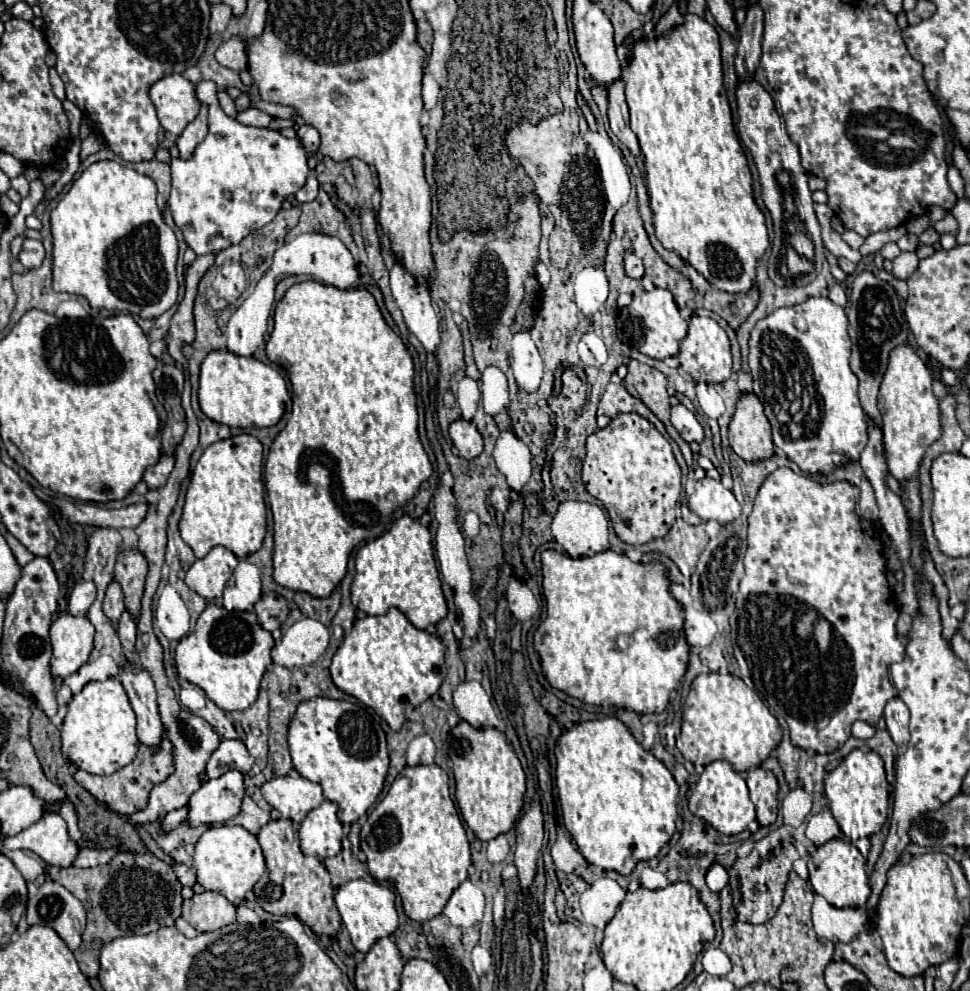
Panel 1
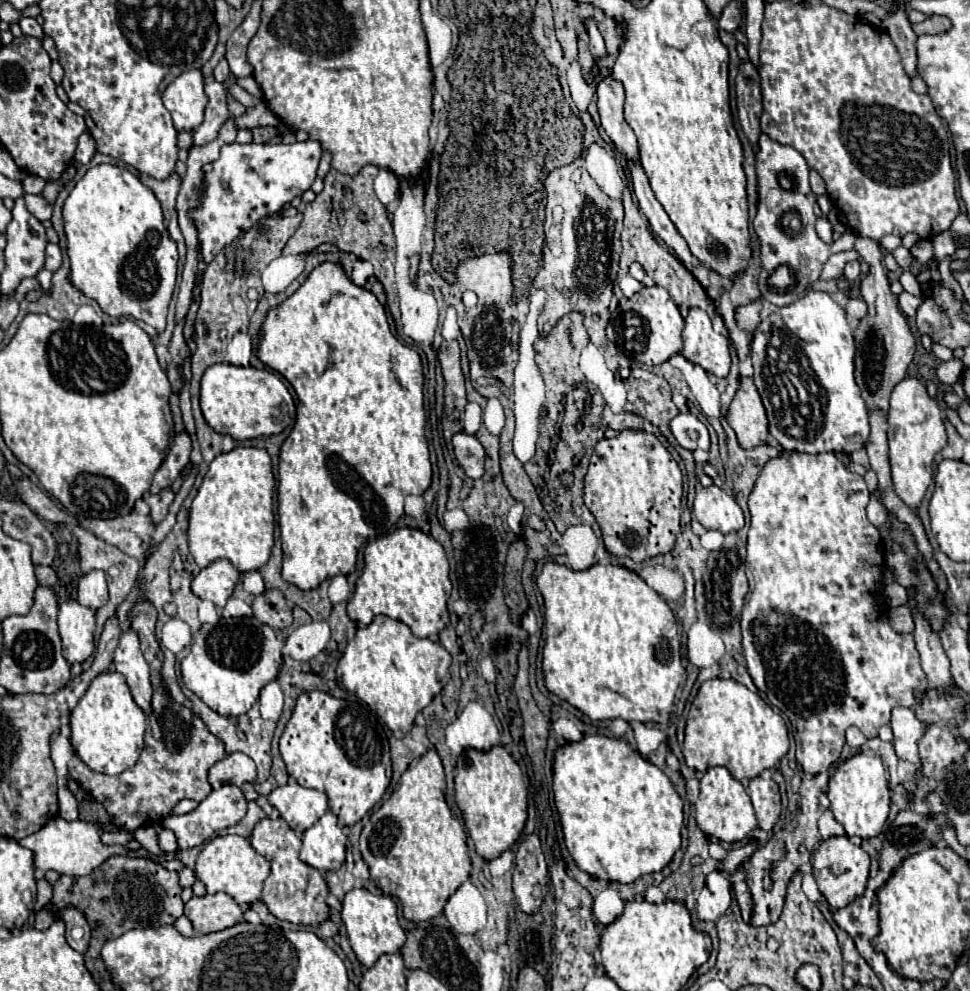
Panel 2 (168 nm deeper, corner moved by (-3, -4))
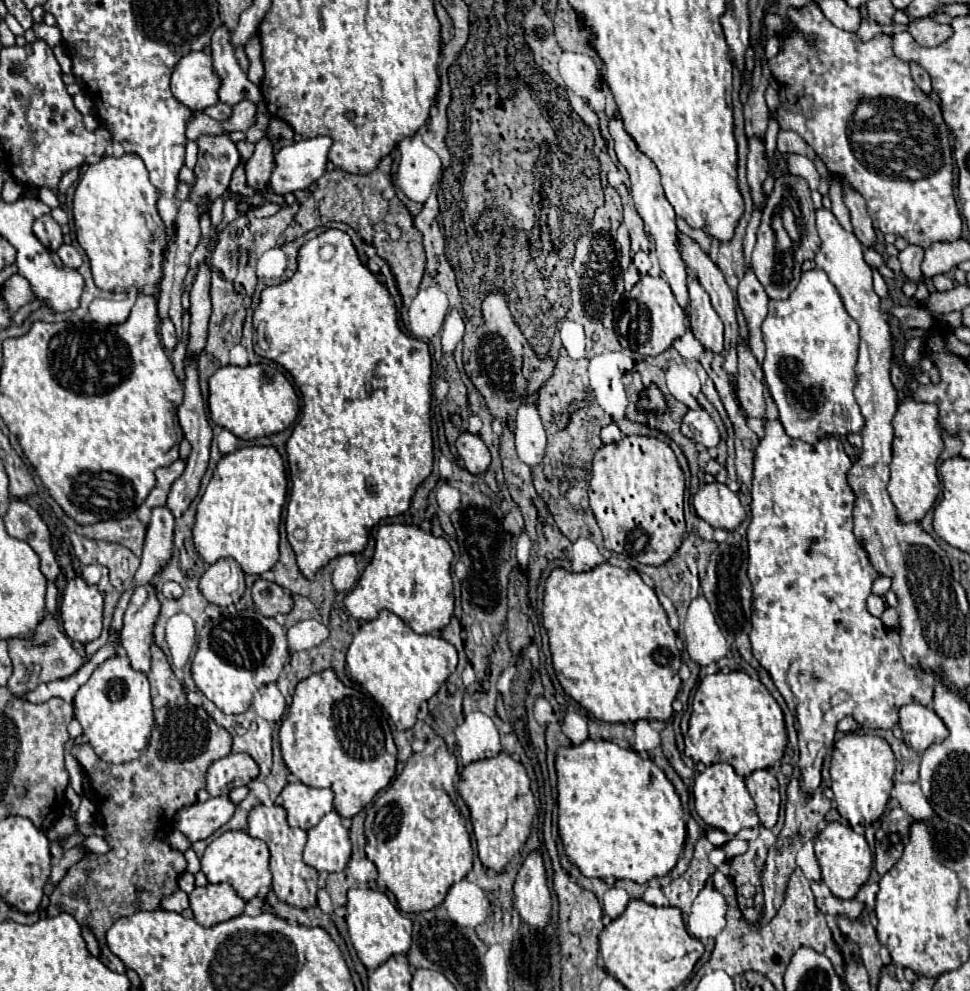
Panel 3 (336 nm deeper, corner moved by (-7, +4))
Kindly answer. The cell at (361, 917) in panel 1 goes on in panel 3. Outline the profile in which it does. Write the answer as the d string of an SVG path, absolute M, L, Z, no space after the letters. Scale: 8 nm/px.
M351 889L345 909L347 909L345 921L349 927L351 943L357 951L359 961L369 971L383 965L389 957L409 951L413 923L411 923L411 919L407 919L399 913L399 909L389 901L389 897L385 893L371 891L371 889Z

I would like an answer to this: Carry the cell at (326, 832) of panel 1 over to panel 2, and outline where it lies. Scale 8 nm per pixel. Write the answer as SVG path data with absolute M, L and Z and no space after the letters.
M327 811L303 833L301 861L323 873L335 871L345 861L345 843L347 837L337 825L337 815L333 811Z

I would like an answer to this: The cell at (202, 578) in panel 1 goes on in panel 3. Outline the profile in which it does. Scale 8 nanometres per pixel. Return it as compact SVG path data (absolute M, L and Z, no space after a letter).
M219 559L203 573L199 589L209 603L227 607L237 603L245 593L245 573L235 559Z

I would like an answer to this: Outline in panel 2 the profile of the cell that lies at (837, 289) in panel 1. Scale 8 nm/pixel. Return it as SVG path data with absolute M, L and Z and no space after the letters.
M853 297L853 299L849 299L849 301L847 301L845 311L847 311L849 321L857 321L857 319L859 319L859 315L863 315L863 311L867 311L867 305L863 303L863 299L861 299L861 297Z

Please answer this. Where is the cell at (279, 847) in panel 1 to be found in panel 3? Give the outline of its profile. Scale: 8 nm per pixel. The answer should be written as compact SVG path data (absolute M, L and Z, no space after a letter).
M257 805L247 815L247 833L251 837L263 839L271 851L269 871L273 875L273 891L287 905L307 909L317 903L317 871L303 861L303 847L307 833L303 829L293 829L287 823L287 811L281 805Z

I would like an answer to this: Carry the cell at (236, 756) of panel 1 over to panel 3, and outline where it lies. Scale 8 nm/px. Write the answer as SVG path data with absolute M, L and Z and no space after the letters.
M229 753L211 763L207 769L207 791L213 797L229 795L231 789L247 785L259 775L259 767L249 755L243 753Z

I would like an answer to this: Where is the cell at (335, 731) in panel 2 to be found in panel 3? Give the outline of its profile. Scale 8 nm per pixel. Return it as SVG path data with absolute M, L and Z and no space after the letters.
M333 669L313 673L307 679L299 681L289 705L289 713L279 729L281 755L289 771L309 787L327 787L335 793L335 811L341 817L357 815L371 799L385 789L395 775L397 747L391 737L389 723L381 705L367 693L343 685Z

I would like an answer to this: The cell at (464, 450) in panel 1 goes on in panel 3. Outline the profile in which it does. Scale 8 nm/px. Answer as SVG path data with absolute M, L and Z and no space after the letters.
M463 433L457 439L457 453L463 459L463 467L473 473L473 475L481 475L487 471L489 463L491 463L491 455L485 447L485 443L481 441L479 435L471 435L471 433Z

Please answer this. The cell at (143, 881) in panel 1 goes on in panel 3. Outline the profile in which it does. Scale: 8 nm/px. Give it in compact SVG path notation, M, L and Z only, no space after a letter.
M157 645L151 647L151 653L153 653L153 661L151 661L151 669L149 669L147 677L151 683L155 725L153 725L153 733L151 733L147 751L139 759L115 765L115 763L103 761L87 741L81 745L73 745L73 749L71 749L71 755L79 761L79 765L83 767L83 771L89 777L93 799L99 801L97 811L95 811L95 821L107 831L105 841L109 843L111 849L103 855L87 853L79 863L69 867L67 875L61 879L61 883L49 895L51 903L47 909L47 915L51 915L51 917L65 911L65 913L73 915L79 923L87 923L87 927L91 929L91 933L99 941L99 947L101 947L99 959L111 971L117 971L117 973L125 973L125 965L107 947L107 943L105 943L107 929L111 927L111 923L115 923L115 919L121 919L125 915L133 915L135 911L159 909L161 897L167 897L179 889L177 879L179 879L181 871L185 871L187 861L185 861L183 853L173 851L167 843L167 833L171 829L169 819L173 819L173 815L181 807L193 805L197 801L197 791L205 787L207 767L215 759L231 753L231 735L223 727L219 727L201 707L187 703L181 681L175 677L167 657L163 655L163 651Z

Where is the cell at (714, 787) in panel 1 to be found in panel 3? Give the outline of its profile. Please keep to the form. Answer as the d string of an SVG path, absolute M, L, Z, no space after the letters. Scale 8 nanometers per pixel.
M729 763L709 765L693 783L695 811L711 827L717 827L729 835L737 835L745 827L757 827L759 817L755 813L753 797L749 795L743 777L739 777Z

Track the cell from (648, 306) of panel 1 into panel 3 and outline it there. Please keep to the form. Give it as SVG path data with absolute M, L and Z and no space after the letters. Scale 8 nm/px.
M645 275L615 307L615 333L625 349L641 355L659 355L685 333L685 311L679 307L669 283L661 277Z

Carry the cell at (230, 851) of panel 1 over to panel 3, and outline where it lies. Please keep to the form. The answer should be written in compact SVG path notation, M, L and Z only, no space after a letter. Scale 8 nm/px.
M227 831L213 839L201 857L201 871L209 883L229 883L243 901L253 897L265 898L272 886L269 849L261 839L255 839L245 831Z

